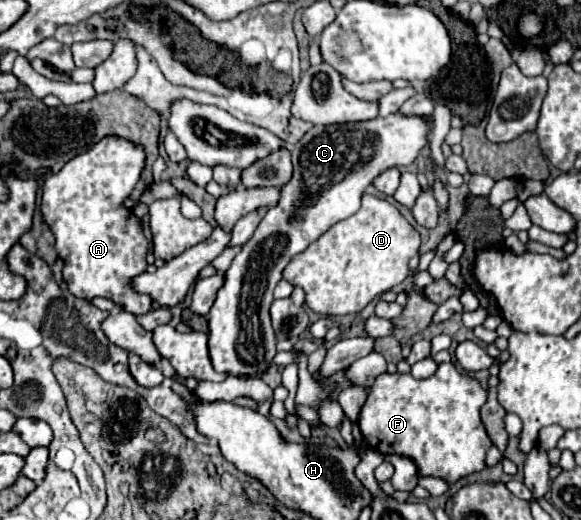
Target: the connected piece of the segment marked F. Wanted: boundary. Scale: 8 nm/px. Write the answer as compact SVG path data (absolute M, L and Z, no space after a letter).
M440 364L436 374L424 380L416 380L410 374L380 374L372 390L368 392L366 404L360 412L360 428L366 444L380 454L402 454L412 458L420 466L422 476L442 478L446 482L456 482L462 476L472 472L480 472L486 468L486 452L492 446L486 430L480 422L480 408L486 402L486 390L482 390L480 382L470 378L468 374L460 374L454 364Z

